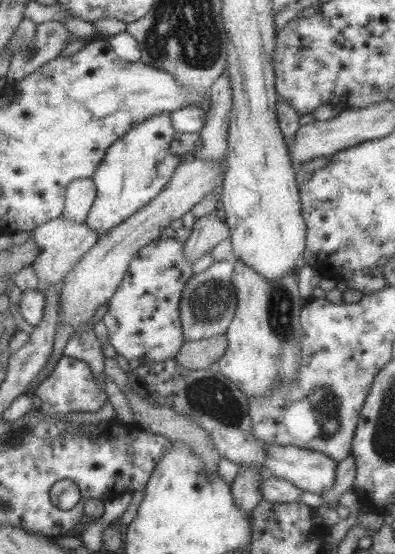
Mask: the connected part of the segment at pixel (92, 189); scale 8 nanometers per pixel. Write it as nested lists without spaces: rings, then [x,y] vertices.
[[[91,177],[71,180],[64,195],[61,216],[77,223],[84,222],[96,198],[96,187]]]

